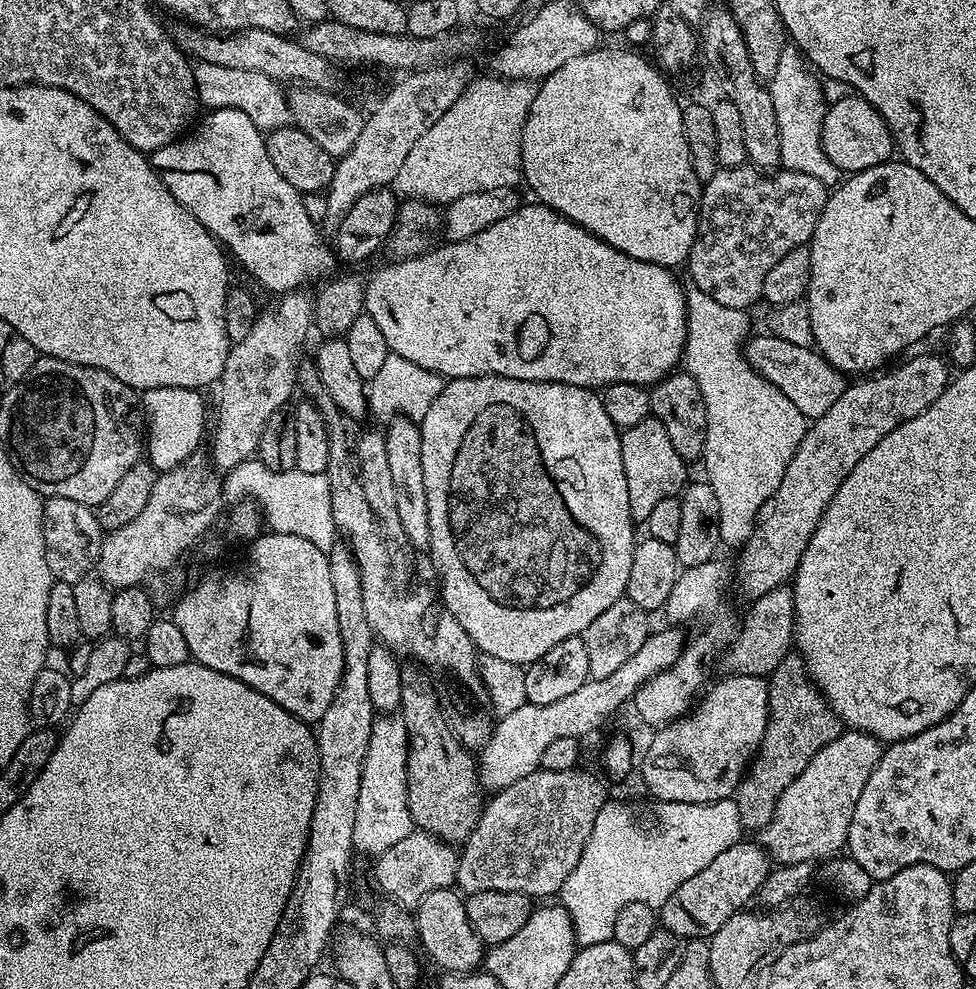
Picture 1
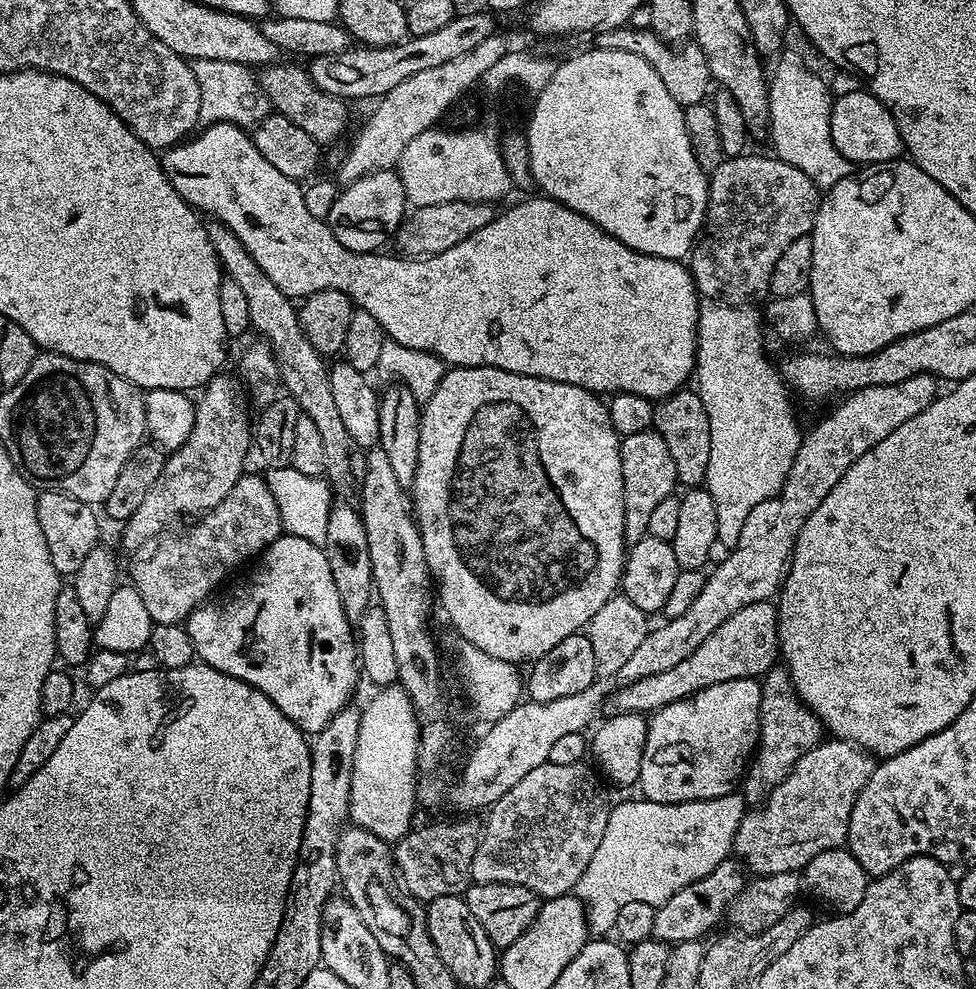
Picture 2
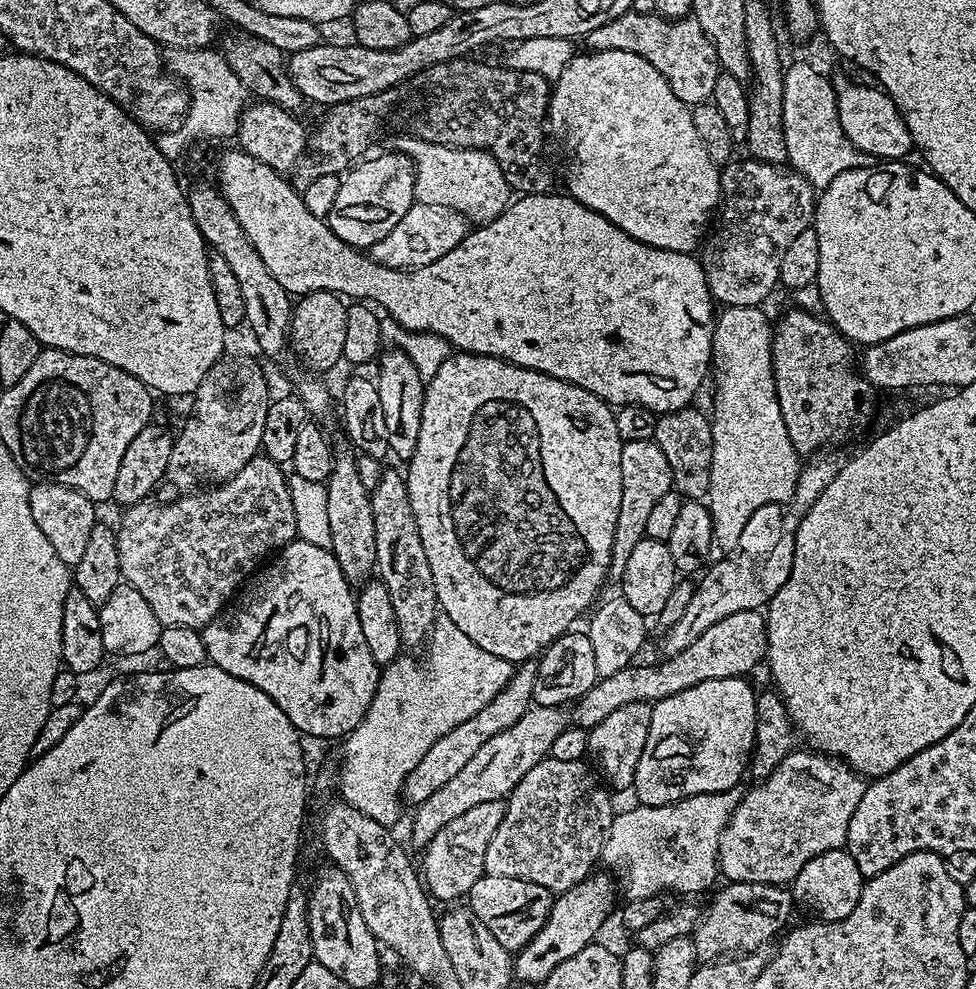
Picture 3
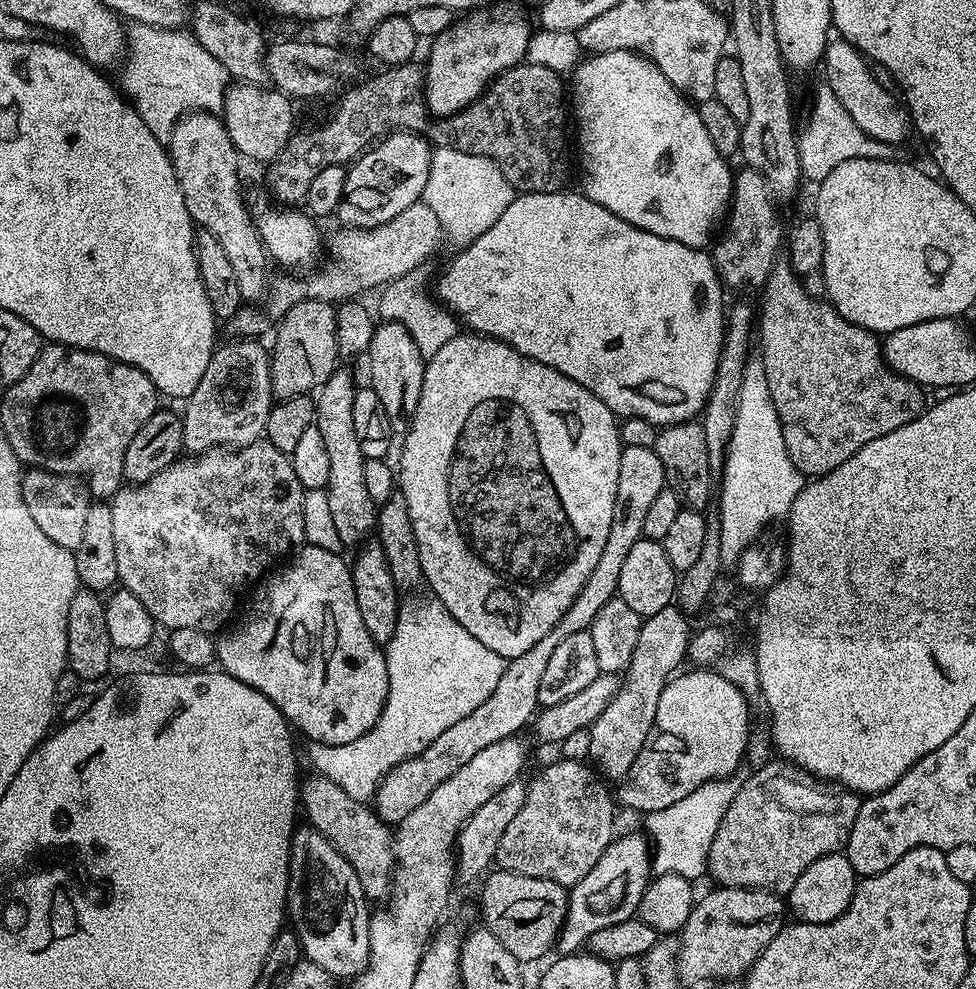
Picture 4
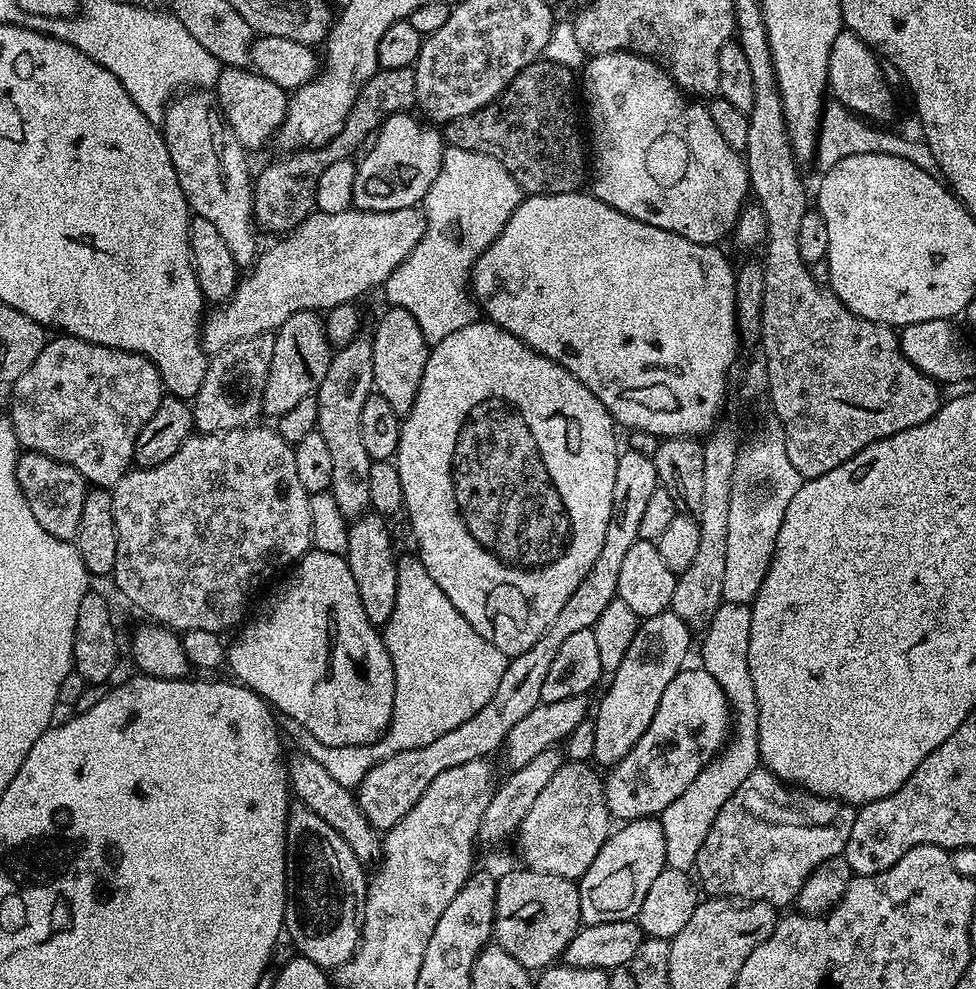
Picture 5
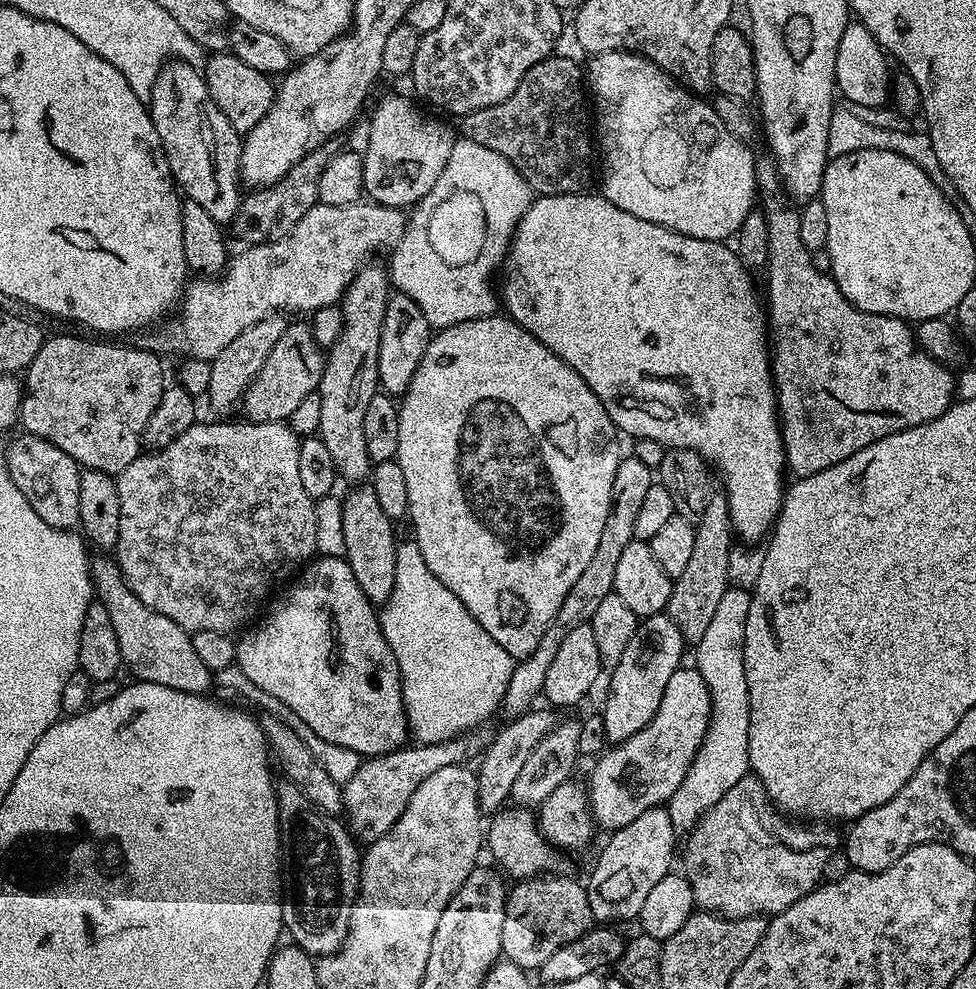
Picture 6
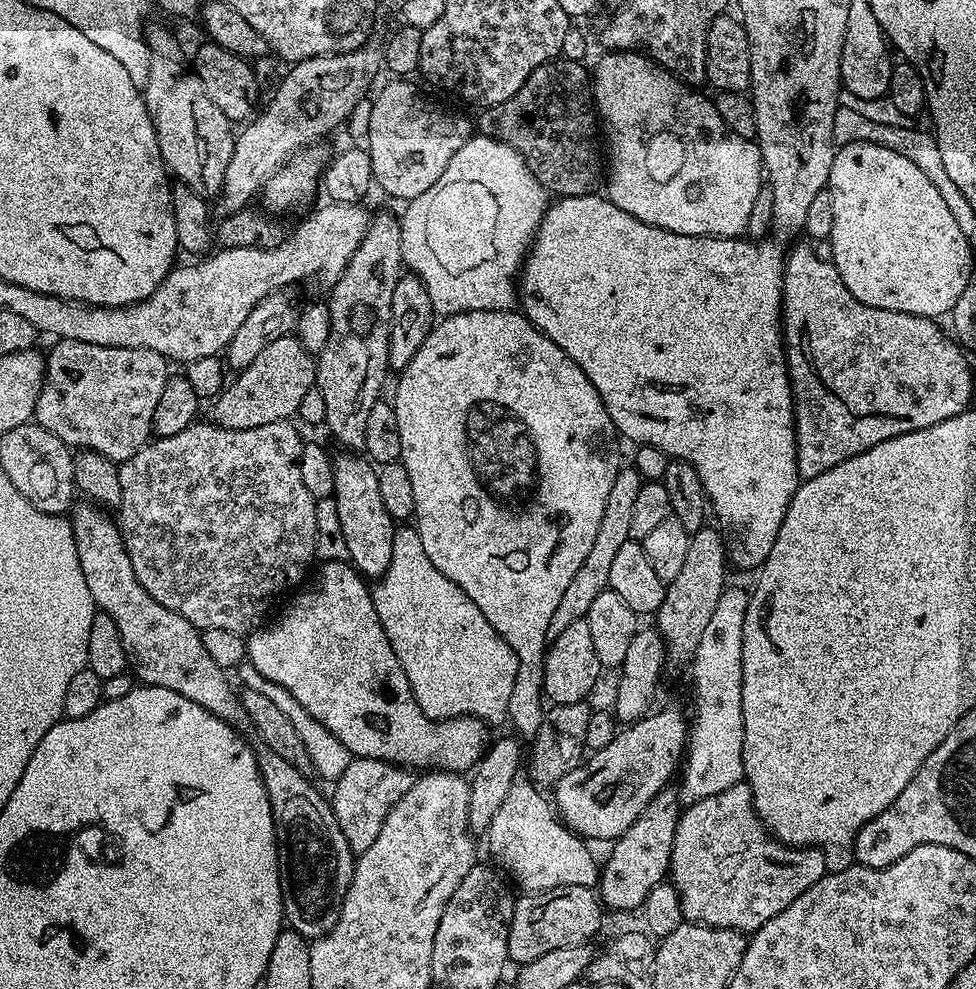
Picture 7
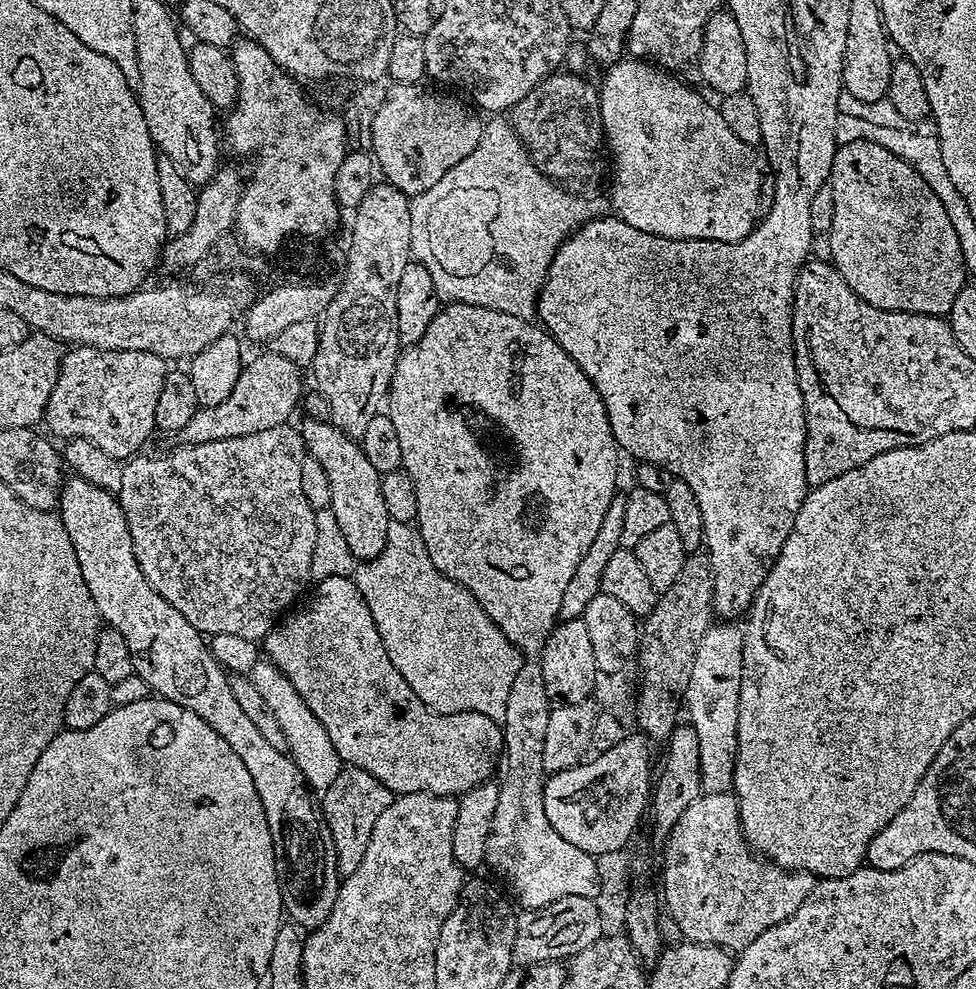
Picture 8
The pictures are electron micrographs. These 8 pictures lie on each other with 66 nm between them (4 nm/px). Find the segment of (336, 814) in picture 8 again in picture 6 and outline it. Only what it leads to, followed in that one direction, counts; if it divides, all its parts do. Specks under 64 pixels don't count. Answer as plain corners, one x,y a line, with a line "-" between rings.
472,730
467,734
461,734
455,740
443,740
437,744
416,744
405,746
387,752
385,756
373,756
365,759
354,770
354,778
347,780
342,786
344,793
344,811
347,827
353,837
361,845
367,846
374,843
406,810
410,802
410,794
435,774
442,770
442,766
454,766
455,764
467,765
468,759
479,757
488,746
489,737
483,736
483,731

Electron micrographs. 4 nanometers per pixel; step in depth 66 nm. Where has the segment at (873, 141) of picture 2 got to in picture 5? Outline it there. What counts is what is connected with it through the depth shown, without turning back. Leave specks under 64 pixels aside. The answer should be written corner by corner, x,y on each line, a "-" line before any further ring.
841,30
838,38
834,38
834,46
830,46
830,62
828,63
828,86
835,103
844,104
863,116
869,122
888,122
892,116
892,92
884,81
884,72
880,69
881,61
875,52
868,47
862,38
853,32

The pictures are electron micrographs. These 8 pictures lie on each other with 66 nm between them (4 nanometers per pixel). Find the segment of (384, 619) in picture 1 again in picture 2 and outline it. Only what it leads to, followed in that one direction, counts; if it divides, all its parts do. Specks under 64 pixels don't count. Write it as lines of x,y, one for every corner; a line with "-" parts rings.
212,222
207,225
207,230
216,256
220,259
221,269
226,273
227,279
238,282
246,302
250,302
251,331
257,332
260,335
257,337
263,338
276,356
283,391
296,399
301,413
310,417
314,427
320,432
326,454
326,479
333,493
348,492
351,488
353,491
354,479
348,460
354,451
354,445
350,434
346,434
346,426
338,415
334,393
330,390
329,365
325,357
314,350
308,335
301,328
297,305
286,294
282,294
282,290
278,290
278,286
270,282
270,278
266,278
262,266
258,266
258,262
250,258
246,246
242,246
242,242
228,227

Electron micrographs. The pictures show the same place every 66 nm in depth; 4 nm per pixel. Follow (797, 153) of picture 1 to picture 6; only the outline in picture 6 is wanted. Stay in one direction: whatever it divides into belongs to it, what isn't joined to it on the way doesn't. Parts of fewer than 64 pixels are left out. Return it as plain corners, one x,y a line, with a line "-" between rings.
848,106
843,107
837,107
830,118
829,157
850,154
854,150
890,150
894,154
902,154
902,158
910,158
910,162
914,162
927,176
932,178
934,186
938,186
938,190
942,190
945,194
953,191
950,178
946,178
946,174
942,170
942,162
938,162
938,154
934,154
934,146
927,131
907,132
904,128
883,128
882,125
875,124
872,120
863,120
860,117
863,115
859,111

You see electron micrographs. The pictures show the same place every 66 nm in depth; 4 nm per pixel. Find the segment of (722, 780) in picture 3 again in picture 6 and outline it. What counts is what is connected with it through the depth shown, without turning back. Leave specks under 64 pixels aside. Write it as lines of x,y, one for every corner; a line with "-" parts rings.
694,666
674,670
670,682
666,682
666,694
662,694
658,714
654,714
634,738
609,747
593,763
597,764
592,768
592,777
586,781
593,821
601,829
615,830
630,826
630,822
646,814
646,810
667,805
674,790
682,786
682,778
686,778
706,738
711,717
710,690
706,690
702,674

